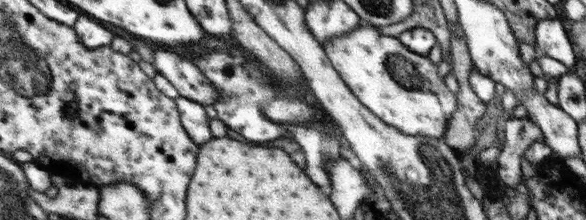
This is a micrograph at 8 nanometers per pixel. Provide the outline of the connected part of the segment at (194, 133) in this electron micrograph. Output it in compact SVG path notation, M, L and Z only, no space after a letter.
M181 95L176 100L180 106L184 126L188 129L192 139L200 147L209 144L209 141L212 141L216 135L211 131L211 117L205 105Z

